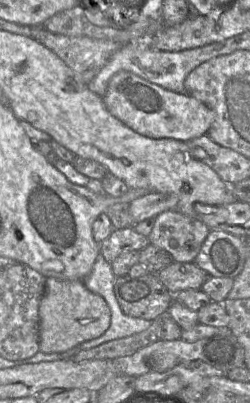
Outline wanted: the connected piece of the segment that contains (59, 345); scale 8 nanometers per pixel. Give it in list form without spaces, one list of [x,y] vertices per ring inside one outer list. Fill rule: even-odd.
[[[46,278],[45,292],[39,305],[39,349],[43,353],[62,353],[106,332],[111,311],[106,301],[90,291],[81,280]]]

